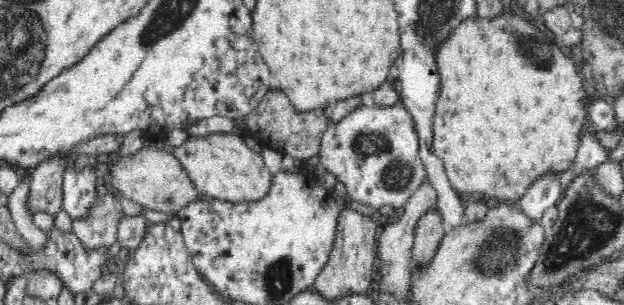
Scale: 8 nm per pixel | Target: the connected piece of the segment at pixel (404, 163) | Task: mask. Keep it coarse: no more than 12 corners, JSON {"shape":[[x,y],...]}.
{"shape":[[398,102],[331,121],[319,158],[352,200],[399,208],[426,172]]}

